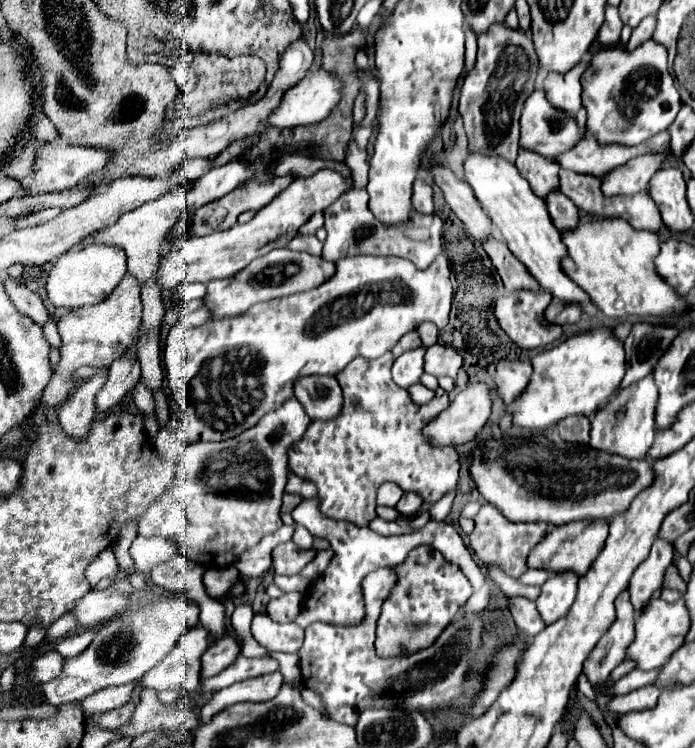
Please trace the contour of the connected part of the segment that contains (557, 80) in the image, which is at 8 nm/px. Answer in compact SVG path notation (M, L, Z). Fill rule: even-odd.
M579 62L567 74L547 74L545 78L545 94L557 108L567 112L577 112L582 106L581 76L587 70L589 62Z

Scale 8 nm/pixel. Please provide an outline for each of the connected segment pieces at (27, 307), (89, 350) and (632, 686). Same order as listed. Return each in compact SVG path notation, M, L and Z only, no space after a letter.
M11 278L5 280L5 290L7 290L11 302L15 304L15 308L17 308L21 314L29 316L29 318L31 318L33 322L37 322L39 326L45 326L45 324L47 324L49 312L47 312L47 308L43 306L41 298L39 298L35 292L19 286L19 282L15 282L15 280L11 280Z
M125 274L125 278L119 282L119 286L113 290L113 294L95 304L95 306L83 306L71 310L67 316L63 316L57 322L59 334L61 334L61 360L59 368L53 372L49 388L43 392L43 398L49 406L55 406L67 398L67 394L75 388L75 380L71 378L71 372L81 368L81 366L97 366L97 368L107 368L119 354L123 354L133 338L135 332L141 324L141 286L135 276Z
M661 668L652 671L643 671L635 669L633 672L624 676L611 687L603 688L603 692L614 695L627 694L633 690L641 688L646 685L653 685Z

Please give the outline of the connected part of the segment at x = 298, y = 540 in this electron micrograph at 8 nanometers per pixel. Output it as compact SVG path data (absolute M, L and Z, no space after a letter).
M295 526L295 534L293 534L293 542L299 546L299 548L311 548L313 546L313 536L303 528L303 526Z

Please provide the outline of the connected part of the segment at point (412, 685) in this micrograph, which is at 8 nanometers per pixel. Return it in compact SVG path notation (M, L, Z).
M379 568L363 580L363 600L367 600L367 614L357 626L311 624L305 628L305 642L299 652L303 684L313 690L325 704L329 718L355 726L359 712L365 708L409 708L435 710L459 696L465 688L465 672L469 658L475 654L483 620L479 614L465 616L459 612L459 622L447 626L431 648L407 658L379 658L375 652L375 622L381 612L385 596L395 584L393 568Z

